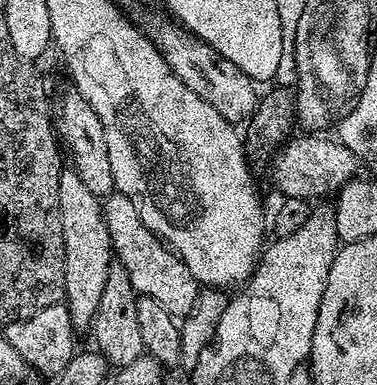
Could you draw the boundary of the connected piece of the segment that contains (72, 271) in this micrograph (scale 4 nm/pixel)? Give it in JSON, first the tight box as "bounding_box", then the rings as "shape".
{"bounding_box":[59,169,113,329],"shape":[[[64,169],[59,174],[59,207],[64,235],[64,293],[67,311],[76,329],[90,328],[99,314],[105,281],[109,281],[109,269],[113,265],[109,229],[103,220],[100,196],[89,193],[85,181],[81,181],[73,169]]]}

